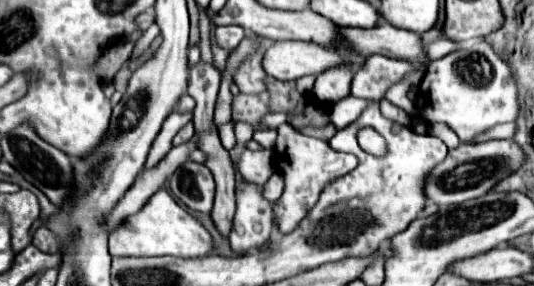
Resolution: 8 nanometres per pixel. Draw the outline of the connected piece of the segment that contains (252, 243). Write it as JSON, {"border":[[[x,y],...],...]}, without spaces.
{"border":[[[240,181],[236,183],[236,215],[230,231],[230,245],[236,253],[248,253],[264,245],[272,231],[272,203],[262,195],[264,187]]]}

